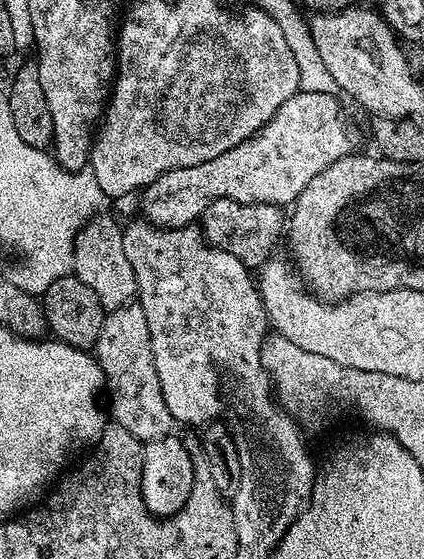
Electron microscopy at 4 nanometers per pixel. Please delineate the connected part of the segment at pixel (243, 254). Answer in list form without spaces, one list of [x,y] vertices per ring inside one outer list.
[[[222,198],[213,200],[201,219],[203,237],[218,250],[237,256],[248,268],[261,268],[267,259],[276,253],[275,245],[285,234],[285,214],[280,207],[268,202],[245,204],[237,200]]]

